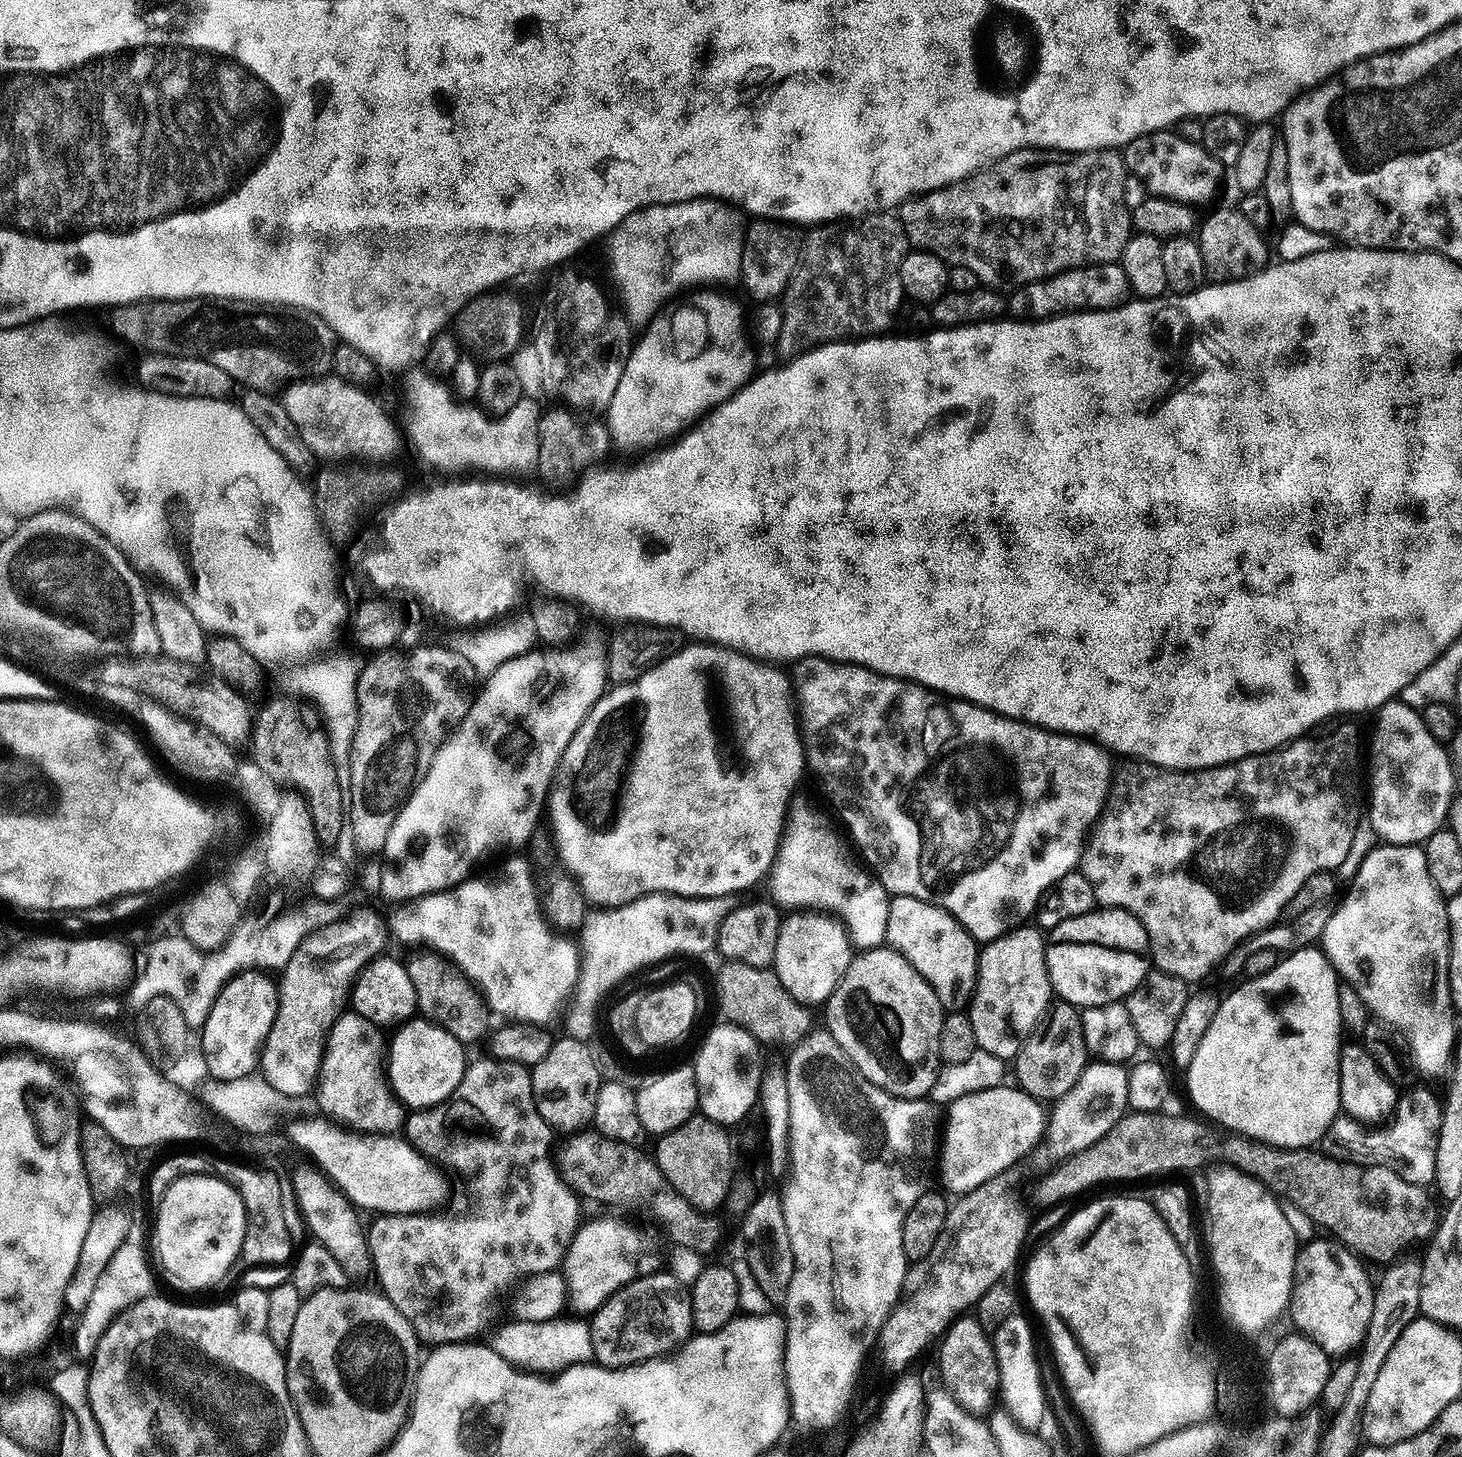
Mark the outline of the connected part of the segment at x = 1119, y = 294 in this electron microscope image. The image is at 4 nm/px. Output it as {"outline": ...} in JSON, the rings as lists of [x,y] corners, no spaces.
{"outline":[[[1119,262],[1091,264],[1085,268],[1059,272],[1048,280],[1021,284],[1007,297],[1006,308],[1013,317],[1021,320],[1046,320],[1050,316],[1063,316],[1065,312],[1096,312],[1100,308],[1117,308],[1129,299],[1131,292],[1132,287]]]}

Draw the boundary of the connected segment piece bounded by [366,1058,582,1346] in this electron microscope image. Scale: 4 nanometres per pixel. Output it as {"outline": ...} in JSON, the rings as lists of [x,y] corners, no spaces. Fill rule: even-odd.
{"outline":[[[493,1058],[485,1059],[476,1060],[473,1064],[471,1061],[465,1067],[462,1082],[458,1082],[458,1086],[452,1091],[443,1106],[437,1106],[431,1110],[416,1110],[407,1117],[412,1124],[416,1124],[416,1128],[420,1128],[420,1124],[424,1124],[424,1128],[436,1128],[436,1132],[440,1132],[440,1136],[444,1136],[444,1148],[448,1148],[448,1136],[452,1136],[452,1148],[456,1148],[456,1152],[464,1152],[464,1156],[472,1156],[472,1160],[460,1160],[460,1164],[468,1164],[468,1168],[464,1168],[460,1175],[465,1181],[468,1181],[468,1205],[461,1212],[437,1211],[436,1214],[440,1220],[390,1220],[386,1214],[380,1214],[373,1219],[376,1221],[370,1226],[368,1224],[366,1228],[371,1271],[374,1274],[376,1272],[376,1280],[380,1283],[377,1284],[379,1291],[383,1292],[387,1300],[400,1311],[401,1318],[410,1325],[416,1339],[424,1346],[463,1345],[465,1342],[472,1342],[480,1338],[480,1335],[499,1318],[499,1300],[519,1280],[531,1281],[533,1277],[557,1271],[563,1265],[570,1242],[582,1223],[581,1197],[573,1192],[570,1185],[560,1175],[560,1169],[554,1159],[554,1144],[552,1148],[554,1132],[536,1112],[536,1101],[532,1099],[532,1077],[529,1069],[516,1064],[501,1063]],[[508,1152],[520,1152],[520,1164],[500,1164],[500,1156],[508,1156]]]}

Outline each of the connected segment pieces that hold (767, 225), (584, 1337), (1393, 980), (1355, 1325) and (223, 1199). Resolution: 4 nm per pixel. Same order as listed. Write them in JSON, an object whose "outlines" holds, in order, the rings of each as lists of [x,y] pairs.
{"outlines":[[[[756,218],[744,229],[744,253],[739,279],[756,302],[776,302],[783,297],[800,261],[801,233],[791,223]]],[[[520,1318],[517,1324],[508,1324],[496,1338],[490,1342],[490,1347],[503,1358],[507,1364],[513,1364],[515,1368],[533,1374],[555,1374],[564,1372],[567,1368],[573,1368],[576,1364],[587,1364],[593,1359],[592,1354],[592,1329],[583,1319],[572,1318],[576,1320],[564,1320],[557,1318],[555,1320],[546,1320],[542,1322],[528,1321]]],[[[1384,842],[1370,849],[1347,886],[1348,893],[1339,897],[1340,905],[1335,905],[1329,914],[1322,937],[1322,951],[1336,969],[1337,977],[1358,990],[1358,998],[1362,998],[1369,1013],[1377,1021],[1394,1026],[1402,1019],[1401,1013],[1396,1013],[1396,1007],[1403,1000],[1410,999],[1412,992],[1421,991],[1421,973],[1438,942],[1445,939],[1445,901],[1429,882],[1423,849],[1410,844]]],[[[1313,1238],[1296,1253],[1296,1282],[1292,1285],[1292,1302],[1290,1317],[1299,1335],[1310,1338],[1329,1358],[1344,1358],[1353,1353],[1360,1345],[1370,1326],[1371,1314],[1374,1313],[1375,1287],[1374,1280],[1368,1277],[1365,1265],[1359,1256],[1332,1238],[1320,1240]]],[[[195,1175],[183,1176],[178,1178],[178,1182],[174,1182],[166,1190],[164,1197],[158,1201],[156,1212],[156,1252],[154,1248],[154,1256],[160,1259],[160,1264],[164,1267],[164,1276],[168,1279],[168,1284],[172,1288],[208,1288],[211,1284],[219,1285],[226,1274],[240,1259],[240,1251],[242,1250],[243,1238],[246,1235],[247,1228],[247,1212],[243,1206],[243,1200],[237,1189],[229,1185],[226,1181],[221,1180],[217,1175]]]]}

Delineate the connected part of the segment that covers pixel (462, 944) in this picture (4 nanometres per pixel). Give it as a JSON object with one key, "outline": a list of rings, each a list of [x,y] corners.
{"outline":[[[520,854],[509,856],[512,857],[493,876],[473,875],[445,892],[432,892],[393,907],[396,909],[386,916],[386,928],[391,939],[393,936],[400,944],[425,944],[441,952],[445,961],[453,960],[455,971],[478,989],[487,1011],[493,1017],[501,1016],[501,1021],[515,1022],[520,1026],[548,1024],[555,1018],[556,1011],[560,1007],[563,1009],[575,993],[582,952],[575,939],[567,940],[564,937],[567,935],[553,927],[544,915],[540,907],[538,880],[531,863],[525,857],[523,860]]]}

